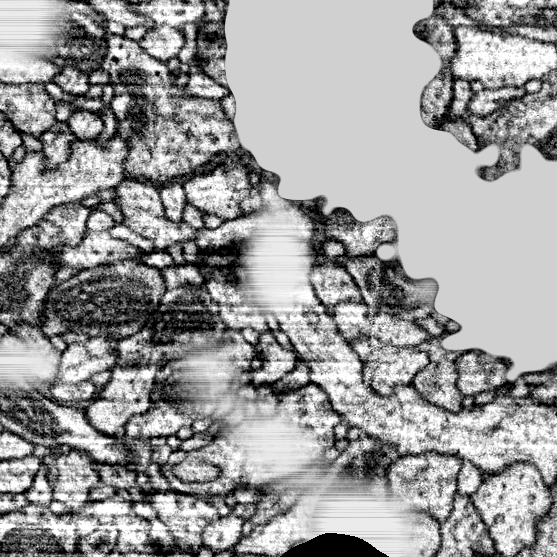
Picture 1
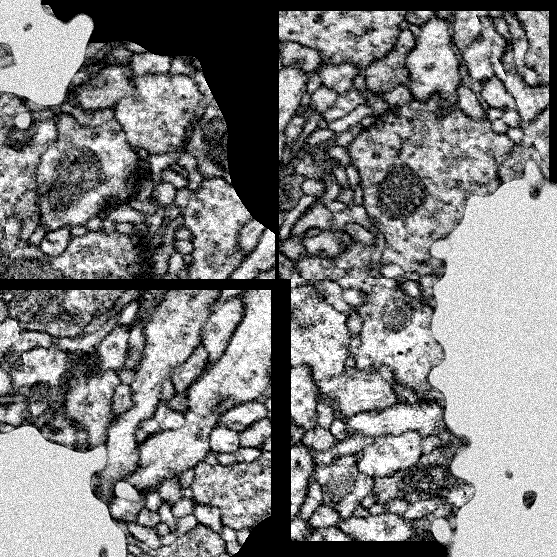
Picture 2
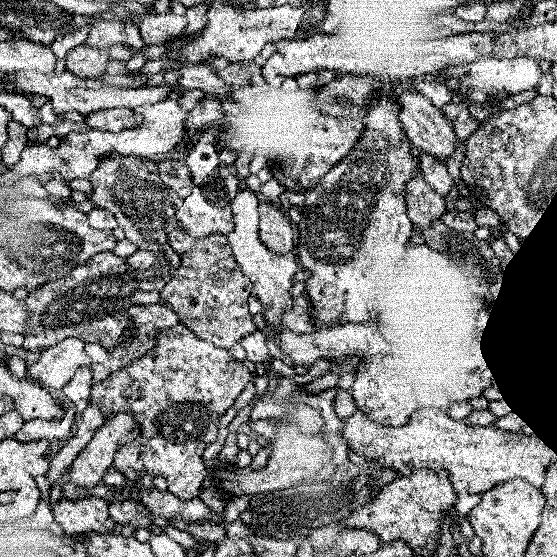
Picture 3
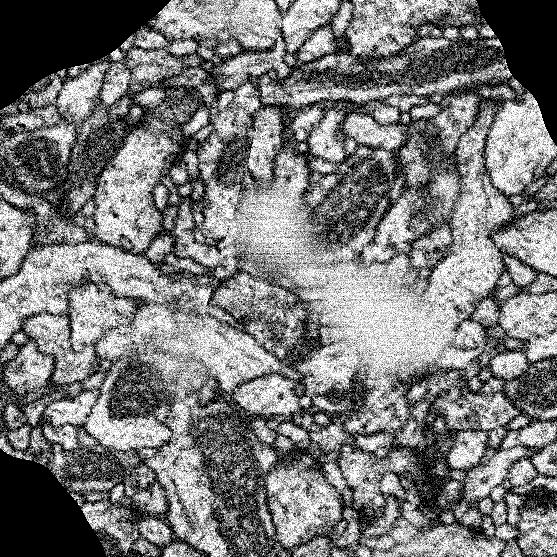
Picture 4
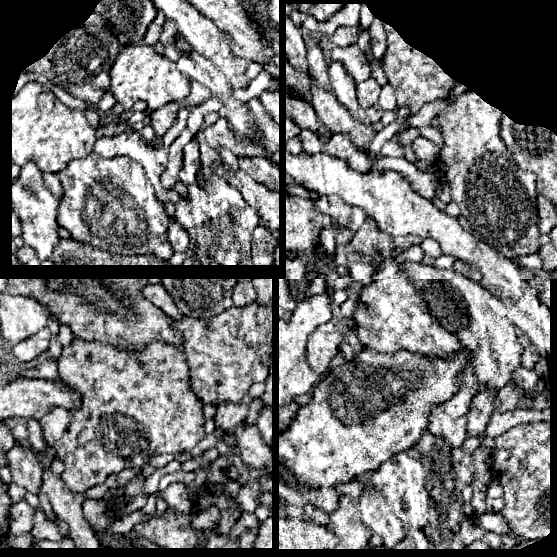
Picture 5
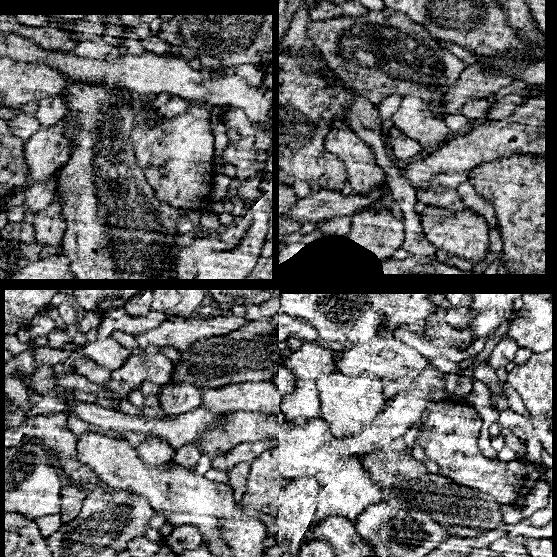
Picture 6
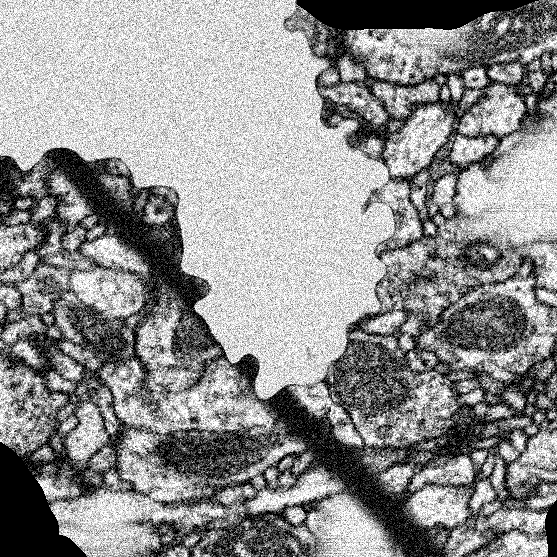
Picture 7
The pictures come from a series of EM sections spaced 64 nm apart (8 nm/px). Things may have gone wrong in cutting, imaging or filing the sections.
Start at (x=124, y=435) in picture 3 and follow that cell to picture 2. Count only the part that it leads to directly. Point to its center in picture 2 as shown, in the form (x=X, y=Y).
(x=432, y=62)

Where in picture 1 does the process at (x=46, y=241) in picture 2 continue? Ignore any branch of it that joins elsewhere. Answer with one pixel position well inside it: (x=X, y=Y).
(x=98, y=222)

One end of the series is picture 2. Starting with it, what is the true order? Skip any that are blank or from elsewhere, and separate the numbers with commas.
2, 7, 5, 3, 6, 4, 1

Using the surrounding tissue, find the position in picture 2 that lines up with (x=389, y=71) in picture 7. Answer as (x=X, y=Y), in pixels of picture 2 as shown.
(x=366, y=55)

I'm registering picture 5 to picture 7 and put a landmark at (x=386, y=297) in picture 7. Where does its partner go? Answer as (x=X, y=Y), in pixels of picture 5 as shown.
(x=137, y=309)

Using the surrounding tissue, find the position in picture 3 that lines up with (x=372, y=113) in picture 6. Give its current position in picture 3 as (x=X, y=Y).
(x=100, y=395)

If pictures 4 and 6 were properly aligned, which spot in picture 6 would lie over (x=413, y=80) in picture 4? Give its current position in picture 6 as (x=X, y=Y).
(x=511, y=124)

